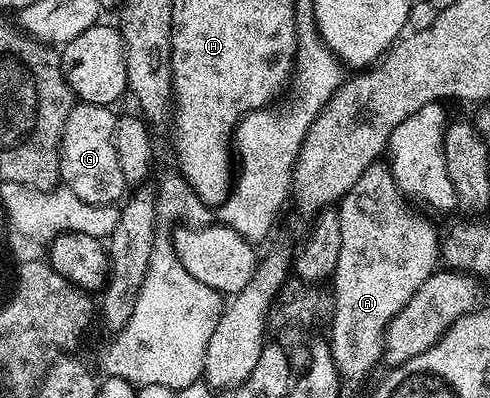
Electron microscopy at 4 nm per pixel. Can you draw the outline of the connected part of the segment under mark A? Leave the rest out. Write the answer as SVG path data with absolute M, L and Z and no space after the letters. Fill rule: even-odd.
M388 164L367 167L335 212L339 219L339 263L331 278L333 338L327 341L342 382L361 381L387 349L390 321L439 265L439 233L425 217L409 213Z

